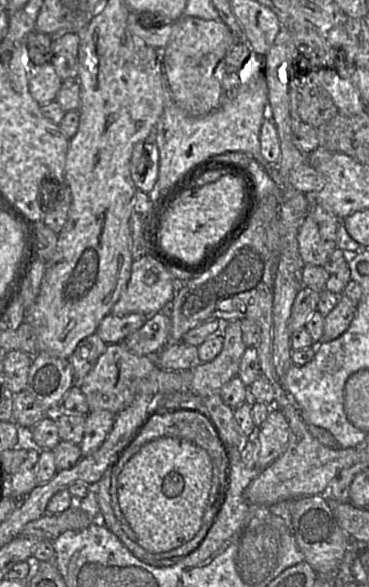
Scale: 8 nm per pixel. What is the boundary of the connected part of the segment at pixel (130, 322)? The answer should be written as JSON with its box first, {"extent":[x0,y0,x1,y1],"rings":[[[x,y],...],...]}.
{"extent":[96,313,148,344],"rings":[[[131,313],[124,316],[106,315],[100,322],[96,332],[106,344],[122,342],[128,335],[140,329],[148,316]]]}

